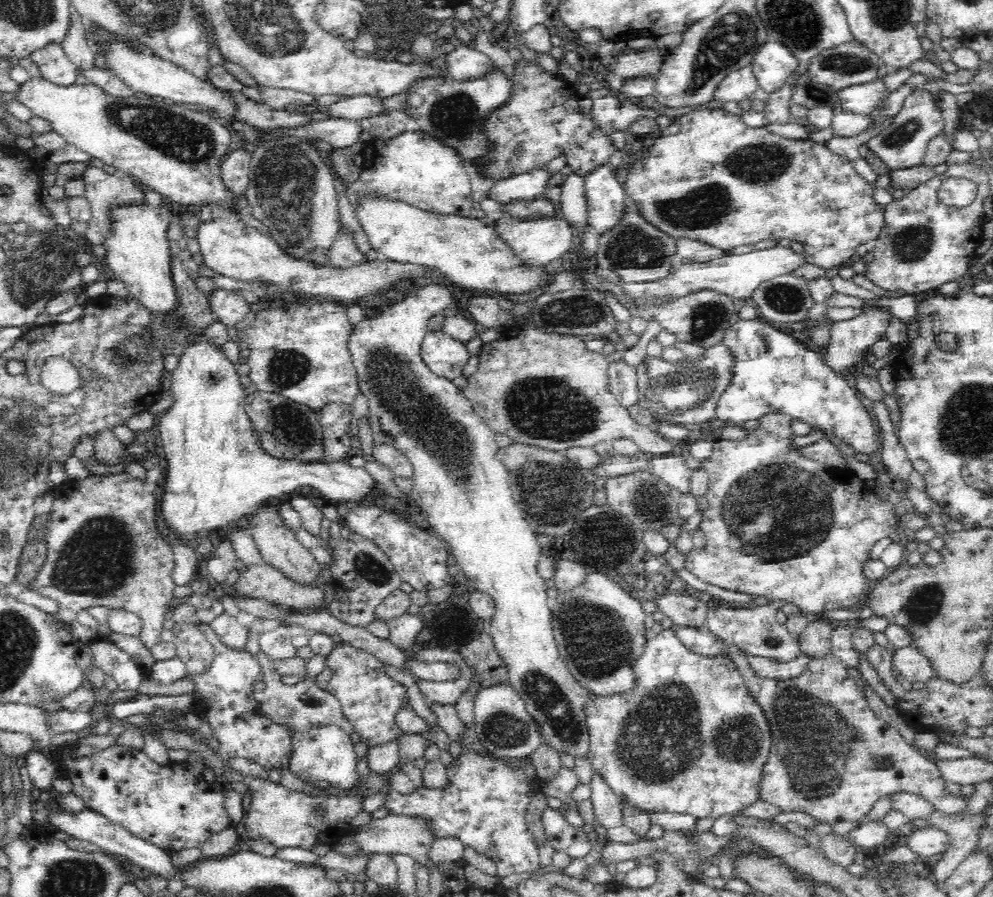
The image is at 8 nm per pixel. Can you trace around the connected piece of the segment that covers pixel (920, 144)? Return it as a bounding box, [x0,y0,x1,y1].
[866,88,944,171]

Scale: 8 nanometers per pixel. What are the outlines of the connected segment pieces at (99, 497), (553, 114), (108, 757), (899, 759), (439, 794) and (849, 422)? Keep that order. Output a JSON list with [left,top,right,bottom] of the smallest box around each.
[[28,471,177,648],[482,58,618,179],[55,742,233,855],[727,644,968,824],[384,749,541,876],[716,318,878,453]]

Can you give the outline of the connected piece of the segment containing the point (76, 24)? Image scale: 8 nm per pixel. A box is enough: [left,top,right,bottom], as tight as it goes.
[61,19,96,70]

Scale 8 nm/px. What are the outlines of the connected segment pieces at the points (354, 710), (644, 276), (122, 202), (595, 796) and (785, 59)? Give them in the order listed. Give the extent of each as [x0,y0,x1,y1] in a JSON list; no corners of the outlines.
[[323,642,408,747],[594,195,676,282],[82,166,144,245],[588,770,623,829],[751,41,797,93]]

